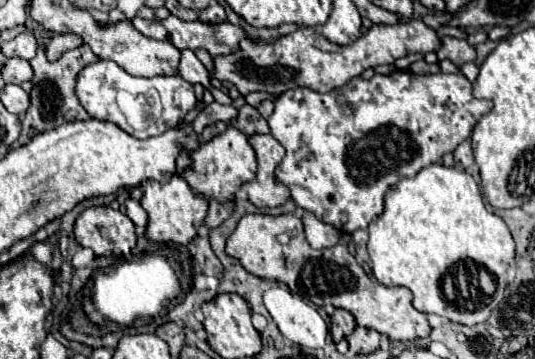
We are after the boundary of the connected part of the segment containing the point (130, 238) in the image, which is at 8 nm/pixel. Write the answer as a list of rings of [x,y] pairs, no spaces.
[[[111,207],[85,209],[75,223],[75,239],[79,245],[93,249],[95,255],[115,255],[115,257],[129,257],[131,249],[137,243],[133,221],[125,213],[115,211]]]

